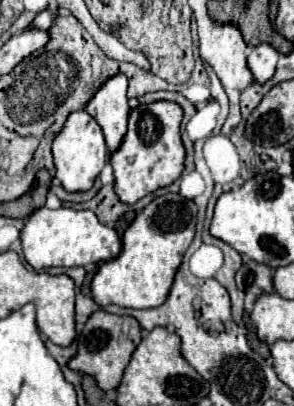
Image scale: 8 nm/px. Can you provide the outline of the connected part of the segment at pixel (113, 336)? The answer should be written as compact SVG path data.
M98 310L88 318L82 336L78 338L78 352L68 360L68 368L92 376L102 390L114 390L116 384L120 384L122 372L140 340L140 326L134 318Z

